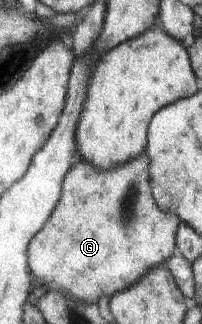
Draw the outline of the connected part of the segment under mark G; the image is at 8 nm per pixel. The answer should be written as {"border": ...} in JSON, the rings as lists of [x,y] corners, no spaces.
{"border":[[[145,152],[137,158],[131,159],[114,169],[100,169],[94,167],[90,162],[80,159],[65,175],[61,192],[62,195],[50,216],[50,220],[48,220],[48,222],[44,224],[44,228],[34,236],[28,248],[30,271],[43,283],[45,289],[61,289],[71,295],[76,301],[97,303],[102,296],[108,296],[110,298],[116,292],[133,286],[150,268],[164,264],[168,258],[172,257],[174,250],[177,248],[176,232],[181,221],[173,213],[160,210],[158,204],[154,201],[149,180],[149,157]]]}

